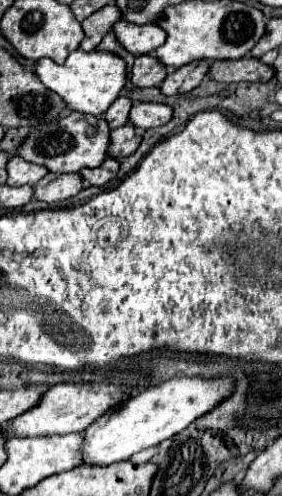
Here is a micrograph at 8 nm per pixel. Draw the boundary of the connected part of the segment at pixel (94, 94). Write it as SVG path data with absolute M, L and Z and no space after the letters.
M77 49L67 57L63 65L53 63L51 59L41 59L37 61L35 73L41 79L41 83L49 87L49 91L55 91L57 95L61 95L69 111L81 111L81 113L95 115L95 117L105 115L105 111L117 99L119 91L125 87L125 81L127 81L125 61L107 51L85 53Z

